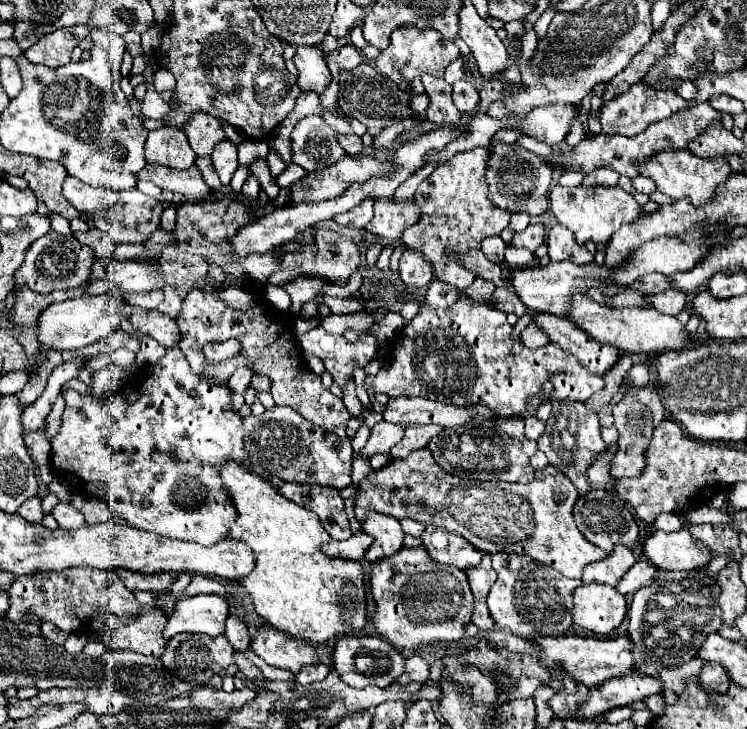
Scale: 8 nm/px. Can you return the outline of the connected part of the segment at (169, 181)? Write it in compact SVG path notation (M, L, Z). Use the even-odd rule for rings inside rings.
M145 165L137 179L145 179L161 187L163 191L181 193L187 199L209 199L211 189L205 185L201 171L193 165L189 169L165 169L165 165Z

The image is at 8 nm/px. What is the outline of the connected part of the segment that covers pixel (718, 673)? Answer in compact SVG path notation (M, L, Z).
M705 663L697 677L699 677L701 689L715 691L715 693L725 693L729 683L731 683L731 679L721 669L721 665L715 665L715 663Z

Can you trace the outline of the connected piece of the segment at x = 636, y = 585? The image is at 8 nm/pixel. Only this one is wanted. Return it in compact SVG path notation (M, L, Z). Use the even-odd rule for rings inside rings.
M639 559L639 561L627 571L627 575L623 577L623 581L621 581L615 589L617 589L619 593L623 593L623 595L635 593L637 589L645 587L645 585L655 577L655 571L657 571L657 568L654 565L643 561L643 559Z

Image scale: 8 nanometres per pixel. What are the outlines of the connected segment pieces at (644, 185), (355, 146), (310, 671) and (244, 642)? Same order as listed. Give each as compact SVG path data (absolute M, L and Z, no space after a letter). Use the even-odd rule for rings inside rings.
M635 177L633 179L633 187L637 189L637 193L645 193L645 195L651 195L651 193L657 191L655 181L649 179L649 177Z
M337 133L337 139L339 139L339 143L341 143L341 147L345 149L347 155L359 155L363 151L363 141L355 133L347 133L347 135Z
M325 663L307 665L307 667L303 667L303 669L295 675L295 681L297 681L299 685L309 685L309 683L321 681L329 671L331 671L331 669L329 669L329 665L325 665Z
M229 615L227 623L225 623L225 635L227 635L229 643L231 643L235 649L245 649L245 647L249 647L249 643L251 643L249 629L247 629L247 625L245 625L237 615Z

